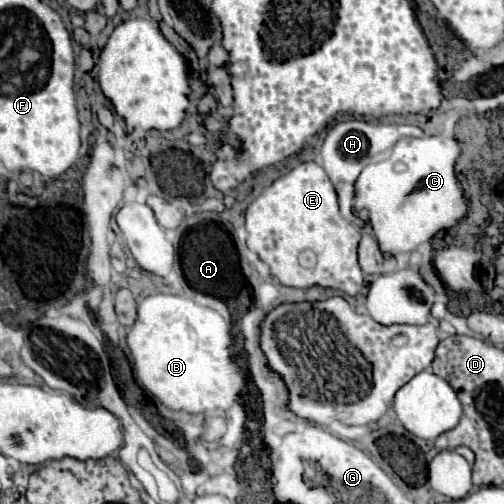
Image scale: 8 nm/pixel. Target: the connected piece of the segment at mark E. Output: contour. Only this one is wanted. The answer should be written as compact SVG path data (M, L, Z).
M305 162L275 180L247 208L247 248L255 252L283 286L325 286L357 296L363 272L357 262L359 230L339 214L337 194L325 170Z

